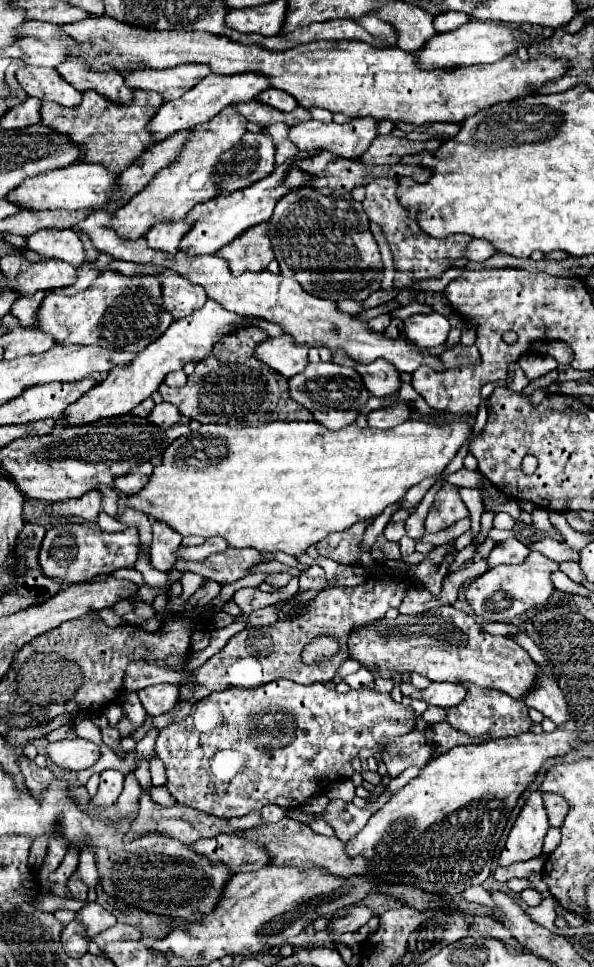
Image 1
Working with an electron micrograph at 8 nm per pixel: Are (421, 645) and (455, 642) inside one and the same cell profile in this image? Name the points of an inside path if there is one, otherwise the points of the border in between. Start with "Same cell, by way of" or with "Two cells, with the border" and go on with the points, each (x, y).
Same cell, by way of (437, 644)

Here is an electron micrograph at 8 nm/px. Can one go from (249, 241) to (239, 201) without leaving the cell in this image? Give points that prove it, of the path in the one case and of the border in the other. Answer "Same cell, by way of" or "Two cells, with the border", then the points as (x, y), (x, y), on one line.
Two cells, with the border (215, 255), (220, 248), (227, 246), (234, 238), (240, 237), (240, 234), (248, 231), (252, 226), (269, 221)

